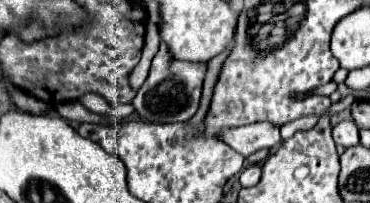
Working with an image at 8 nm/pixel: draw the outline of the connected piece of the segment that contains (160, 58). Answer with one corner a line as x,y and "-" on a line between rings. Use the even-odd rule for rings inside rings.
160,44
160,50
152,60
150,74
148,74
146,82
142,84
140,92
136,94
136,98
132,100
134,108
140,110
140,118
146,122
158,122
158,124
190,120
198,110
198,102
202,96
204,72
206,72
206,64
170,62
168,48
164,44

